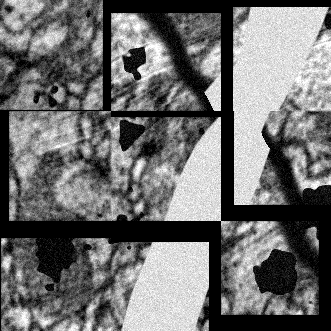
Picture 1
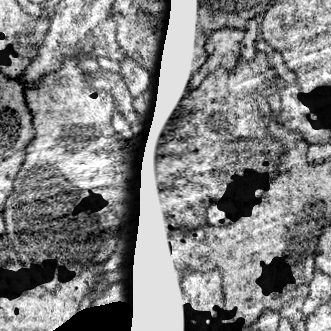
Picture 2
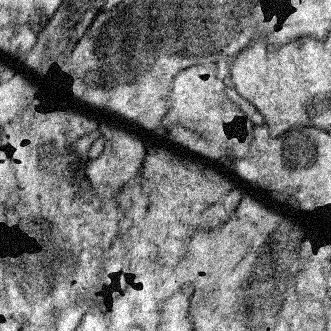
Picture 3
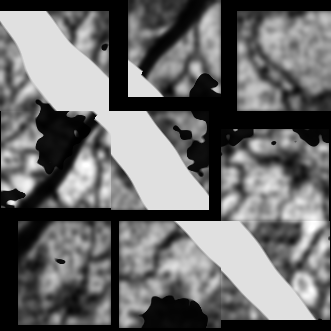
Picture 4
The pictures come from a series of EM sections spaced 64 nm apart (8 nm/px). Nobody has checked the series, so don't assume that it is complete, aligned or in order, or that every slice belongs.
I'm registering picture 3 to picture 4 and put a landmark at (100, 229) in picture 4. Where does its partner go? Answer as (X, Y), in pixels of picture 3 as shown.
(126, 212)

